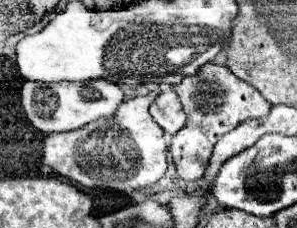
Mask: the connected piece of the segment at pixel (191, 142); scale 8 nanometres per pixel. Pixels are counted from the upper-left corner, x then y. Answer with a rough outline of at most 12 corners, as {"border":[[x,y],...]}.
{"border":[[225,65],[173,89],[187,115],[169,147],[183,181],[203,177],[223,133],[271,105]]}

